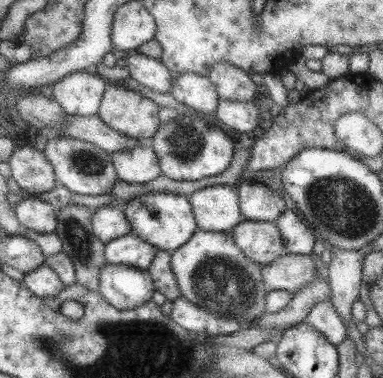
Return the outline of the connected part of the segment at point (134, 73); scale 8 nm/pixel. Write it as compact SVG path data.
M129 53L124 67L129 71L130 80L158 93L168 92L172 85L174 75L164 64L160 63L159 59Z

